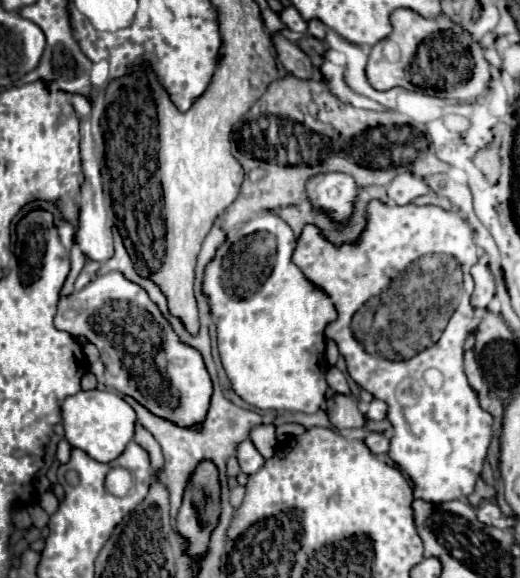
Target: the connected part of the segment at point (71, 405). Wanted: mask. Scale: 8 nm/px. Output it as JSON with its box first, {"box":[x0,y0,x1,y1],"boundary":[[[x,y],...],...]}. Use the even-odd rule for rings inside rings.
{"box":[62,390,136,462],"boundary":[[[80,390],[78,394],[68,396],[62,402],[62,418],[66,440],[98,462],[116,460],[132,440],[136,428],[136,412],[122,400],[122,396],[110,390]]]}

